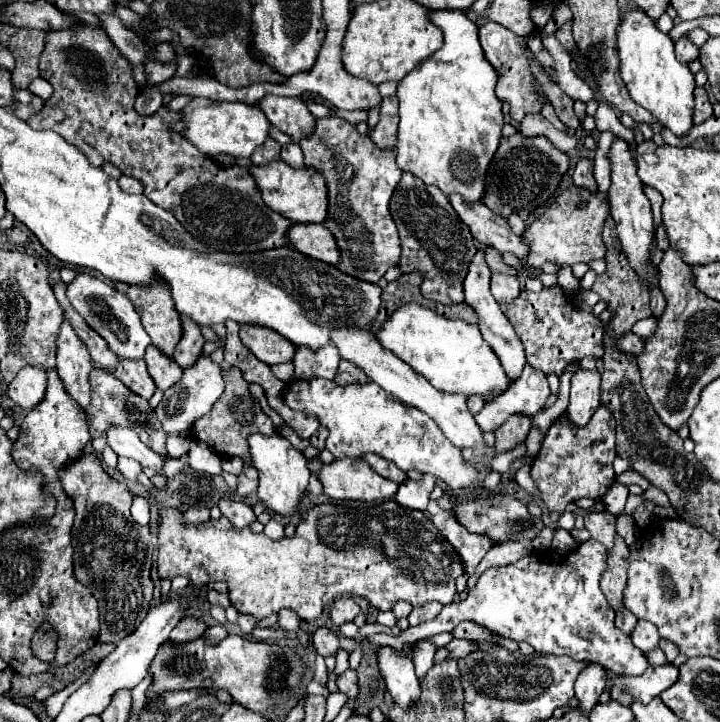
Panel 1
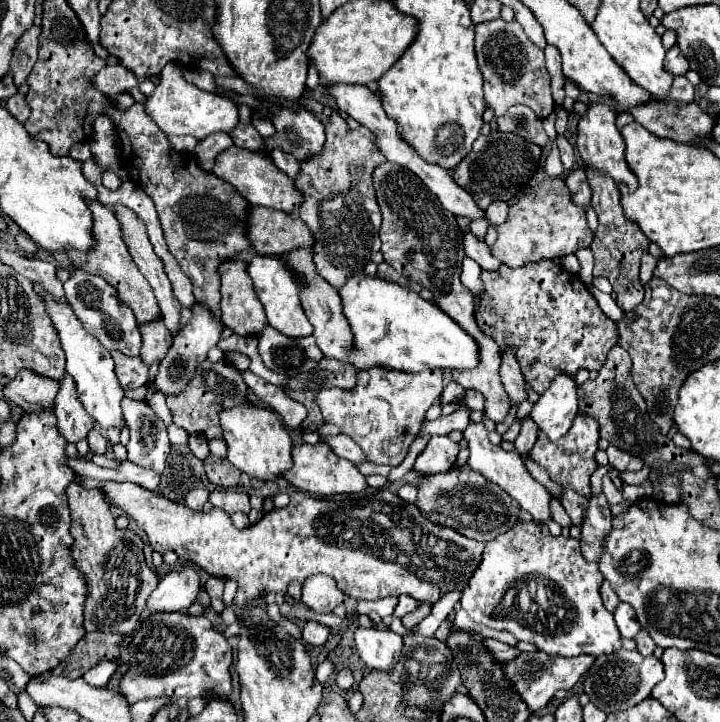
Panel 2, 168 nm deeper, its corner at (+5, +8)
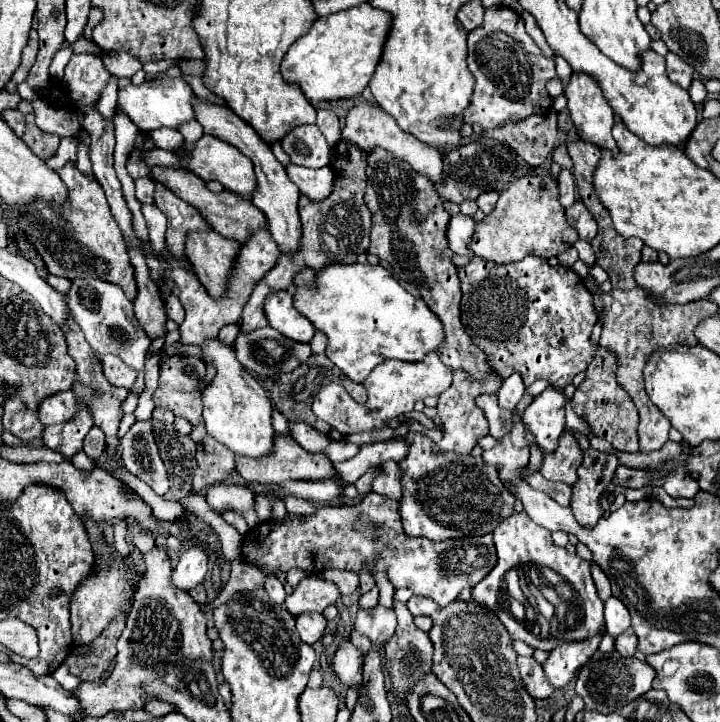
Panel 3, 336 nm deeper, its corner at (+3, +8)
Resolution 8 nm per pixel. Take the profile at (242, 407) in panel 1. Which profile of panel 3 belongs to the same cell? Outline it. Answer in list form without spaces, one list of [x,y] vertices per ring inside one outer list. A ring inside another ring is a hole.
[[[168,357],[160,363],[160,383],[154,393],[154,403],[160,407],[170,407],[174,415],[188,419],[192,425],[202,423],[202,395],[196,385],[202,381],[206,365],[198,357]]]

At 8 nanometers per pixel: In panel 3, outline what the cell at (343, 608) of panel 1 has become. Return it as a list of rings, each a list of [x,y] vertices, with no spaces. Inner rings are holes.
[[[310,575],[298,583],[294,593],[286,597],[284,605],[292,615],[300,615],[306,611],[322,613],[328,605],[334,605],[338,597],[340,597],[340,591],[334,583],[324,581],[316,575]]]

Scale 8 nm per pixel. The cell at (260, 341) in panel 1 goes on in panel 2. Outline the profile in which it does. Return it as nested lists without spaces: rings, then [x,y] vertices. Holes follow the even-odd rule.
[[[234,257],[222,263],[222,321],[236,335],[258,337],[268,327],[268,321],[246,275],[246,263],[246,257]]]

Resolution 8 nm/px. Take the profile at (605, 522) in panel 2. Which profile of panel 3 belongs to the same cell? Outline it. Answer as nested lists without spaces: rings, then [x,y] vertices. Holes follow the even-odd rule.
[[[584,449],[582,453],[584,453],[584,461],[576,471],[578,481],[576,485],[572,485],[570,507],[580,525],[592,527],[602,517],[600,493],[606,491],[612,473],[620,463],[614,453],[602,453],[596,449]]]

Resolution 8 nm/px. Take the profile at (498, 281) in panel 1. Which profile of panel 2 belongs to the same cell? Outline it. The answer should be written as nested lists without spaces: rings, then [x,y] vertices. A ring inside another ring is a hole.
[[[472,233],[464,235],[464,251],[468,257],[472,257],[486,271],[494,271],[502,265],[500,261],[496,261],[496,257],[492,257],[490,247],[484,241],[480,241],[478,237],[474,237]]]

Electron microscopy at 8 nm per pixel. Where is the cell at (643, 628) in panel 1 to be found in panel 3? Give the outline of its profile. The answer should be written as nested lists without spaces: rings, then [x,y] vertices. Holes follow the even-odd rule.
[[[610,597],[604,601],[604,621],[606,621],[606,633],[610,637],[618,637],[630,627],[630,613],[620,599]]]

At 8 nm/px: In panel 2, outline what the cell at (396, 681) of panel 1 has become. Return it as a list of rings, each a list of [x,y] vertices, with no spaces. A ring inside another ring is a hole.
[[[358,627],[354,633],[354,641],[360,659],[372,671],[388,673],[402,659],[404,641],[390,629],[380,631],[380,629]]]

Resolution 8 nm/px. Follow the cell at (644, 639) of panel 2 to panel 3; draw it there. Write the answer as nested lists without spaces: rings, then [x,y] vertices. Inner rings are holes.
[[[628,627],[626,633],[620,633],[620,637],[614,639],[614,649],[616,649],[618,653],[624,653],[624,657],[634,657],[634,653],[636,653],[636,643],[638,643],[638,639],[636,639],[632,627]]]

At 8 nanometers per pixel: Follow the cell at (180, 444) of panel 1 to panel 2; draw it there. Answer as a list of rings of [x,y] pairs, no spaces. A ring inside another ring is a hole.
[[[156,391],[156,393],[152,395],[152,399],[148,399],[148,405],[152,407],[152,411],[154,411],[166,425],[172,425],[170,411],[166,409],[166,397],[164,397],[160,391]]]

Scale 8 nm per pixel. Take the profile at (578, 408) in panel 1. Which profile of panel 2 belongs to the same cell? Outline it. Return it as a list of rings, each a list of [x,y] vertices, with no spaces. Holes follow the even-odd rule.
[[[558,375],[550,389],[540,395],[530,419],[548,435],[550,441],[558,441],[578,415],[578,385],[574,377]]]

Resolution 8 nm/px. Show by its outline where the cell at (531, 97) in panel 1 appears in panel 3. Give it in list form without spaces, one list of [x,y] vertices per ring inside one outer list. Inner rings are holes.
[[[500,5],[496,9],[486,9],[482,25],[468,33],[468,69],[474,75],[476,85],[470,105],[468,109],[464,109],[464,123],[468,125],[478,123],[482,129],[496,129],[496,127],[504,127],[508,121],[518,123],[530,115],[550,113],[552,99],[546,91],[546,83],[556,77],[554,61],[542,55],[538,45],[524,31],[522,17],[510,7]]]

